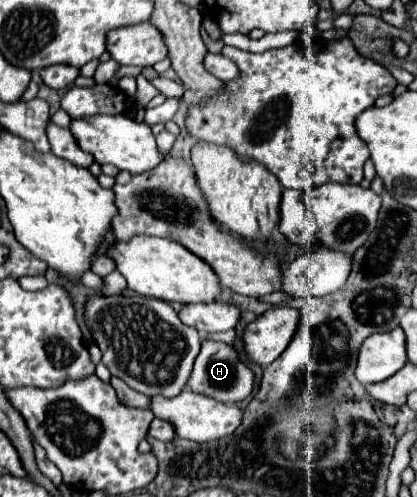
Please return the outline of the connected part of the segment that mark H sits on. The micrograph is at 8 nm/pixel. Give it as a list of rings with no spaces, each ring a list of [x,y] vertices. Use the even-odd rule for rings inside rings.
[[[203,338],[201,352],[195,358],[195,366],[187,382],[191,392],[207,394],[209,398],[215,398],[217,402],[223,402],[223,404],[237,404],[247,396],[251,396],[253,384],[255,384],[255,372],[249,368],[249,364],[239,360],[239,352],[231,344]]]

